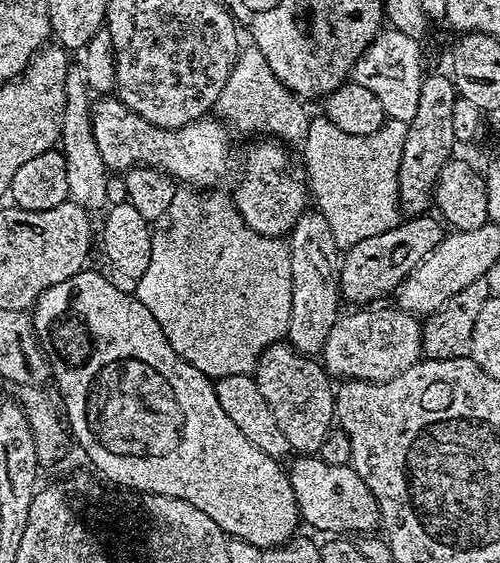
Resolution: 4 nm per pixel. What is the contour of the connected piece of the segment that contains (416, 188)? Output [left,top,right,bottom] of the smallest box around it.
[398,73,456,216]

